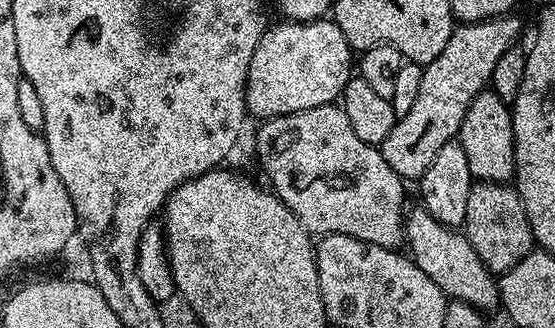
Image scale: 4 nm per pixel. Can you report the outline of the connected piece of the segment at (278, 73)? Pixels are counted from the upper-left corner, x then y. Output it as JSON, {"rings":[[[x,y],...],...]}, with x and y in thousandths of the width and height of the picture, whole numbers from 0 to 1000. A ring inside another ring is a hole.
{"rings":[[[604,64],[530,67],[485,76],[450,171],[440,271],[445,345],[461,366],[544,341],[551,329],[600,320],[638,235],[638,155]]]}

